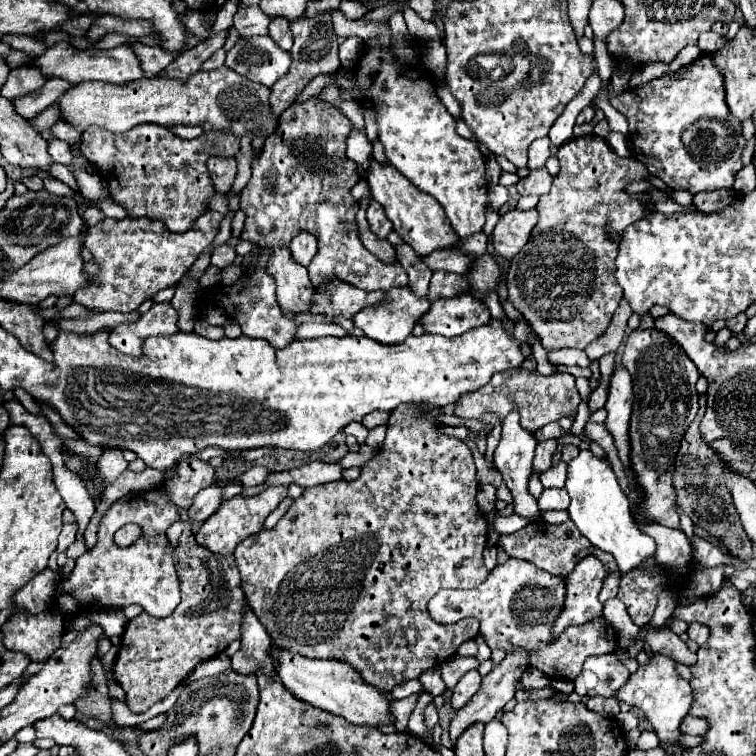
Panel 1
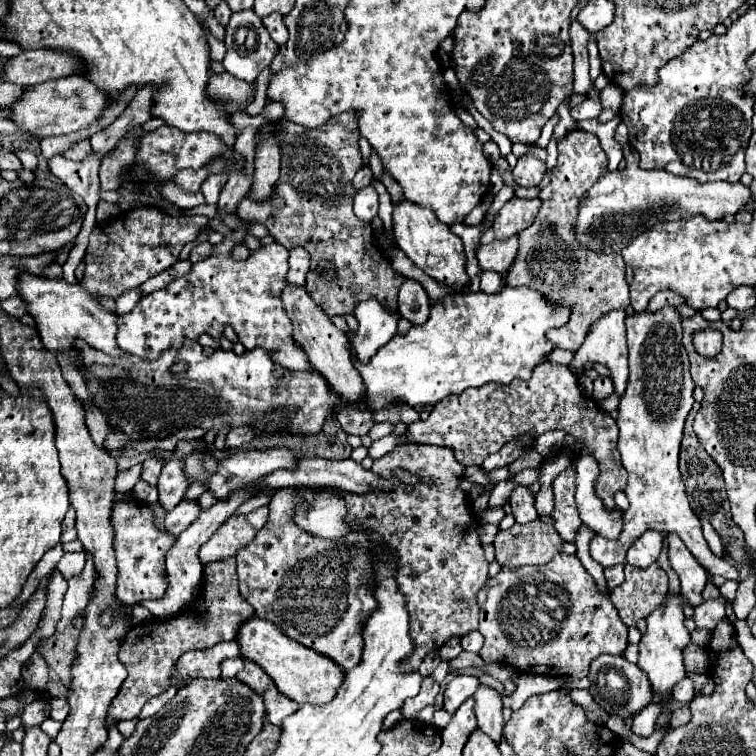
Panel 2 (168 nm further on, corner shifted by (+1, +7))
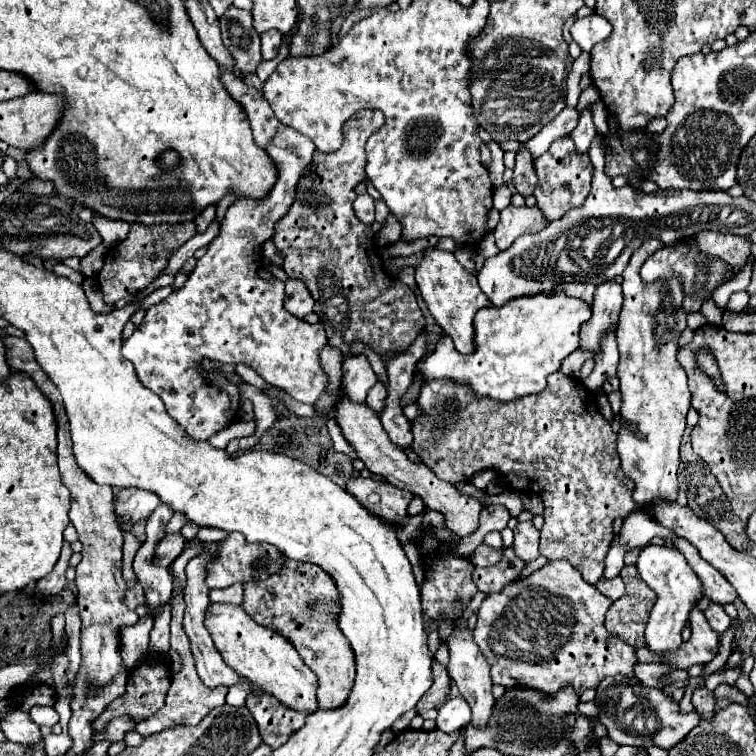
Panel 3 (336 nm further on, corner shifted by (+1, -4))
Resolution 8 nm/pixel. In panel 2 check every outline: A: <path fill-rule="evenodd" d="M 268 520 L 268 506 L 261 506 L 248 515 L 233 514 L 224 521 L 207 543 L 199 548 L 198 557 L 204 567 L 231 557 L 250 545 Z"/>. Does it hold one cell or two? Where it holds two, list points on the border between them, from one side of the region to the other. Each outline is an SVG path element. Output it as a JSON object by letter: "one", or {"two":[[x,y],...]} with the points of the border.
{"A":"one"}

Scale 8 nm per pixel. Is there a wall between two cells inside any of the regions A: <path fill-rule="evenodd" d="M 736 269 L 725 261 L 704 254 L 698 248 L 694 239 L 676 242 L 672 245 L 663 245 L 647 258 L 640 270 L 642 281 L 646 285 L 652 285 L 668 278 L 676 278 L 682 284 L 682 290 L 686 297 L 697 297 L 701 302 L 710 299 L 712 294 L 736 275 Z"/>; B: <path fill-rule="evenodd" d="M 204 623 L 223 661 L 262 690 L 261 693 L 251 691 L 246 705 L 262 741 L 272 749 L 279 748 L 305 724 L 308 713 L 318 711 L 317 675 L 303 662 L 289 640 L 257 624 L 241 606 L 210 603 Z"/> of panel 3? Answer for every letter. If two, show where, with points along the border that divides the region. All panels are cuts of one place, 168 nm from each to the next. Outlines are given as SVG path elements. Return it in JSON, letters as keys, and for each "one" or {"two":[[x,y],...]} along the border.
{"A":"one","B":{"two":[[262,691],[273,695],[287,707],[307,713]]}}

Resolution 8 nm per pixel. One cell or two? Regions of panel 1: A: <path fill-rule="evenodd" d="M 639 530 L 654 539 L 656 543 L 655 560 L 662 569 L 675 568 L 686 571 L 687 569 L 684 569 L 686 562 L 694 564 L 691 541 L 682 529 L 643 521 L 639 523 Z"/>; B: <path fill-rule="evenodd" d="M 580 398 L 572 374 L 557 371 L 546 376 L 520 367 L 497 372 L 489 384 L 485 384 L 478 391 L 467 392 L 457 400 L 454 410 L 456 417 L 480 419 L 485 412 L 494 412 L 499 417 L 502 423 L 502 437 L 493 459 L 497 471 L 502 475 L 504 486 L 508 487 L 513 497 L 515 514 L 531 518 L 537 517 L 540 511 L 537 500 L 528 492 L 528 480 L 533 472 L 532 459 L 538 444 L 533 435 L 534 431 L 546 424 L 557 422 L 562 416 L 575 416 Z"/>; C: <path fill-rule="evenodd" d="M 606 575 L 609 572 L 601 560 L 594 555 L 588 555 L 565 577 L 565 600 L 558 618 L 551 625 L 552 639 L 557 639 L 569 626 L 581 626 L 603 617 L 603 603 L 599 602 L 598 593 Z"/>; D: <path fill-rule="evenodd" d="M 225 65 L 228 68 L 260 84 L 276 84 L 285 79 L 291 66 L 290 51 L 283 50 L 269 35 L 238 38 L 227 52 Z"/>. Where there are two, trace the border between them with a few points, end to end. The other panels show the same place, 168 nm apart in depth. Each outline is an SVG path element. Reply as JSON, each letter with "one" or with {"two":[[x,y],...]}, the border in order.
{"A":"one","B":{"two":[[502,421],[515,407],[519,414],[519,423],[532,433]]},"C":"one","D":"one"}

